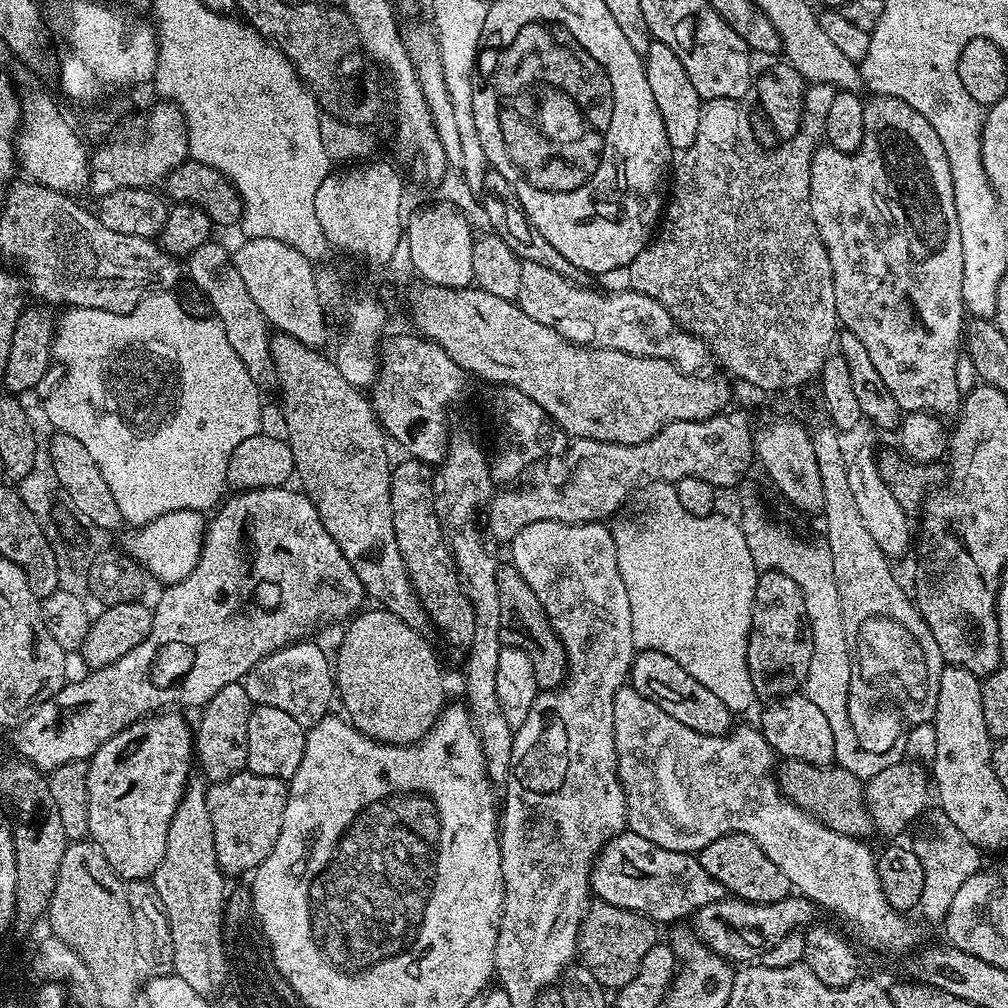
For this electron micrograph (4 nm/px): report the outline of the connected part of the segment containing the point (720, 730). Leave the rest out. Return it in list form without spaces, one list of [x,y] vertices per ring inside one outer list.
[[[658,650],[637,651],[632,658],[630,686],[638,690],[650,702],[662,706],[670,718],[678,718],[682,726],[690,726],[690,730],[698,730],[698,734],[707,736],[725,736],[734,727],[734,714],[711,690],[706,690],[698,678],[690,678],[670,654],[662,654]]]

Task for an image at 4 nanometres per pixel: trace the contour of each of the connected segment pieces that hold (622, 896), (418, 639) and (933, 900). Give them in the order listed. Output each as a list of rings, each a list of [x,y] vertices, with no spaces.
[[[630,830],[619,832],[605,844],[592,866],[591,882],[596,900],[640,912],[660,926],[683,921],[680,919],[691,917],[695,909],[726,896],[723,886],[702,870],[695,855],[662,850],[662,846],[646,842],[646,838]]]
[[[384,607],[373,609],[373,612],[361,611],[347,625],[348,633],[336,652],[336,658],[334,654],[335,691],[339,702],[341,700],[348,711],[346,716],[353,728],[381,744],[414,744],[435,726],[444,713],[444,672],[429,637],[418,634],[418,630],[410,630],[402,618],[390,614]]]
[[[936,810],[932,816],[932,833],[924,836],[914,844],[918,858],[922,862],[922,870],[926,874],[926,882],[922,885],[922,898],[919,911],[924,912],[928,920],[943,921],[950,910],[950,902],[954,902],[954,894],[962,890],[962,882],[970,878],[982,867],[982,852],[962,836],[957,826],[950,822],[950,818],[944,816],[940,810]]]

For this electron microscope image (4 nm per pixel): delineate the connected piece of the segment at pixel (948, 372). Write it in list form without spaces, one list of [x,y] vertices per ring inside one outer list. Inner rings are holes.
[[[873,95],[865,103],[866,130],[862,146],[856,152],[843,152],[827,146],[816,149],[810,166],[810,214],[818,226],[818,234],[826,246],[830,258],[830,270],[834,278],[834,298],[836,299],[836,319],[847,331],[853,332],[866,346],[870,362],[882,374],[882,382],[894,394],[901,413],[930,412],[941,418],[955,417],[960,411],[962,394],[958,390],[956,363],[961,355],[962,333],[966,323],[966,309],[962,298],[962,230],[958,226],[958,210],[954,206],[954,178],[950,178],[950,161],[946,159],[946,149],[937,131],[918,114],[913,106],[896,97]]]

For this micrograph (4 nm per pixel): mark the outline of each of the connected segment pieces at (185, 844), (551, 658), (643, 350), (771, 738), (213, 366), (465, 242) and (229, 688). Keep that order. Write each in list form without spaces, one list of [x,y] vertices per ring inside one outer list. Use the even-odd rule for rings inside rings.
[[[192,778],[184,797],[178,802],[178,810],[174,810],[174,818],[170,822],[170,834],[166,834],[166,854],[158,866],[158,870],[150,877],[156,887],[158,898],[164,907],[164,913],[170,926],[172,939],[172,971],[186,986],[194,986],[199,996],[212,998],[216,988],[220,988],[228,980],[229,953],[224,947],[224,880],[225,873],[218,866],[218,854],[214,854],[214,822],[210,822],[210,806],[206,806],[206,784],[203,779]]]
[[[511,566],[498,567],[498,610],[501,645],[522,650],[522,654],[527,654],[530,662],[534,662],[537,689],[559,688],[568,677],[568,655],[542,602],[538,602],[538,594],[526,586],[526,578]]]
[[[525,260],[522,263],[522,286],[518,289],[518,303],[520,308],[534,322],[542,322],[542,326],[550,326],[562,338],[566,338],[569,344],[578,344],[589,348],[605,348],[606,350],[622,350],[626,354],[635,356],[649,356],[650,358],[662,358],[668,360],[678,370],[700,374],[705,371],[708,363],[713,363],[713,352],[707,344],[698,337],[692,336],[674,319],[654,298],[650,298],[641,292],[625,290],[625,292],[595,292],[592,288],[580,288],[577,281],[567,280],[562,274],[554,274],[554,270],[546,270],[546,266],[538,266],[538,262]]]
[[[793,694],[772,698],[767,701],[764,713],[760,716],[758,727],[777,757],[784,760],[810,762],[814,766],[829,767],[835,761],[834,733],[830,731],[830,722],[822,715],[822,710],[810,702],[803,694]]]
[[[154,292],[144,297],[142,302],[138,302],[138,306],[134,310],[130,310],[126,314],[114,314],[107,312],[101,308],[68,308],[64,317],[59,317],[56,326],[56,338],[52,341],[52,355],[57,365],[64,364],[64,377],[56,384],[56,389],[48,396],[48,401],[44,404],[44,412],[48,415],[48,420],[53,425],[53,429],[60,432],[70,434],[74,438],[78,438],[78,442],[82,442],[82,446],[86,446],[88,451],[94,458],[94,462],[98,462],[98,470],[102,470],[102,478],[106,478],[106,486],[110,486],[110,494],[114,494],[114,502],[118,502],[118,510],[120,511],[120,519],[125,525],[139,526],[148,524],[154,518],[158,518],[162,514],[170,514],[174,510],[194,510],[195,512],[204,512],[217,507],[225,499],[226,485],[226,466],[230,466],[230,454],[234,454],[234,449],[242,442],[246,442],[246,438],[257,435],[261,431],[260,428],[260,395],[261,389],[250,378],[250,374],[246,370],[246,366],[242,362],[242,358],[238,358],[238,354],[234,352],[234,346],[230,346],[230,338],[226,336],[226,330],[215,318],[203,320],[200,316],[191,316],[186,309],[180,308],[180,304],[175,300],[172,292]]]
[[[438,202],[416,211],[406,220],[406,240],[410,244],[411,262],[415,275],[420,275],[425,285],[437,284],[439,287],[466,288],[473,283],[474,274],[472,232],[467,218],[452,204]]]
[[[243,683],[227,684],[222,686],[222,690],[218,690],[218,694],[214,694],[214,698],[210,698],[210,702],[204,705],[199,713],[200,725],[197,723],[194,728],[194,756],[198,761],[198,768],[202,773],[205,781],[217,784],[223,780],[234,778],[234,774],[245,771],[248,766],[248,755],[246,754],[246,733],[250,731],[250,714],[254,705]]]

